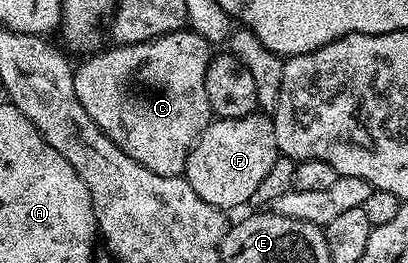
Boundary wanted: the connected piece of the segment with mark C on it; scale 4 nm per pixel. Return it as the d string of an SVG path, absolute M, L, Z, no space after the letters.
M185 28L150 42L111 48L85 57L88 59L75 67L74 92L78 92L82 108L126 156L138 160L150 172L183 175L190 152L214 118L206 96L206 68L213 47L201 34Z

